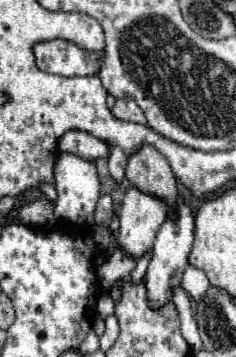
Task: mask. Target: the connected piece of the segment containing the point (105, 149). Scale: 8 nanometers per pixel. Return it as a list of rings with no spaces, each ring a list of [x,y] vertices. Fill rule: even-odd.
[[[67,131],[65,135],[59,137],[57,147],[59,147],[59,151],[75,153],[89,161],[109,155],[109,145],[105,141],[101,141],[89,133],[83,133],[83,131]]]

